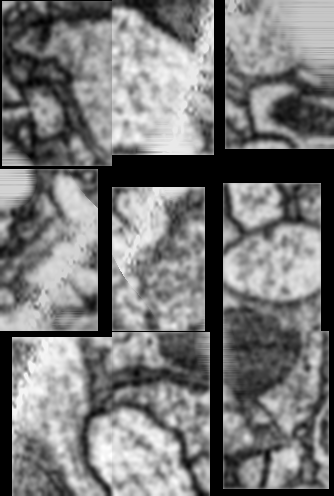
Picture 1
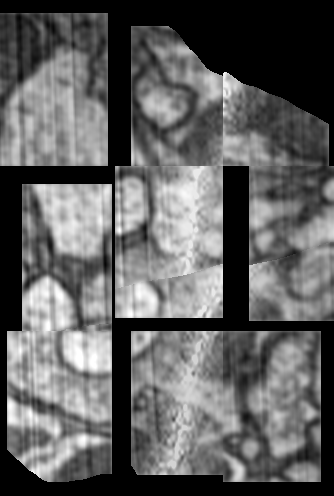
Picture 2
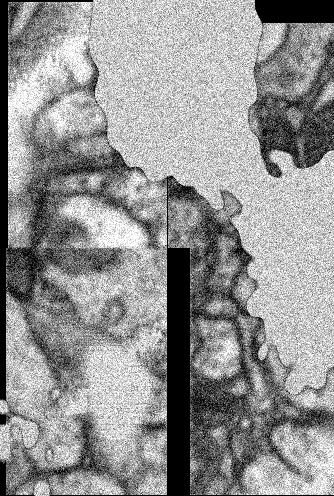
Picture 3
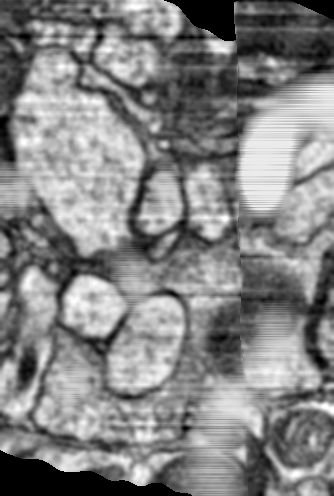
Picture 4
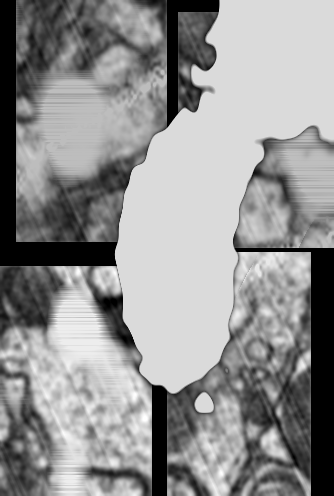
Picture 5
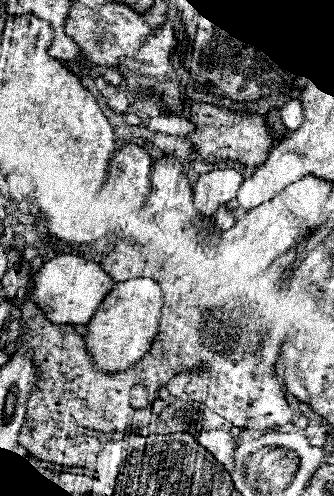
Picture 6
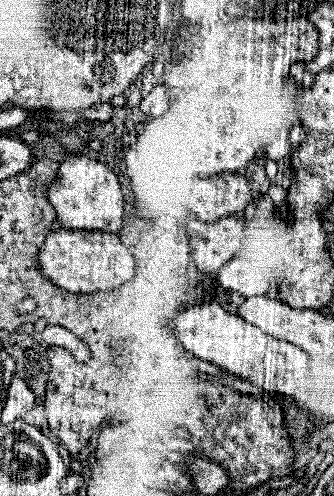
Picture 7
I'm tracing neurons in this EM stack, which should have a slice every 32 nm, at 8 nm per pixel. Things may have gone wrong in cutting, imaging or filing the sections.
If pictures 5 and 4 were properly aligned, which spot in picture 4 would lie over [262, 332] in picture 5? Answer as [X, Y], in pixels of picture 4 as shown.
[146, 409]

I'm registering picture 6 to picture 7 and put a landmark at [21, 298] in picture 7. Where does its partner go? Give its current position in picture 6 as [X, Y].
[130, 395]

